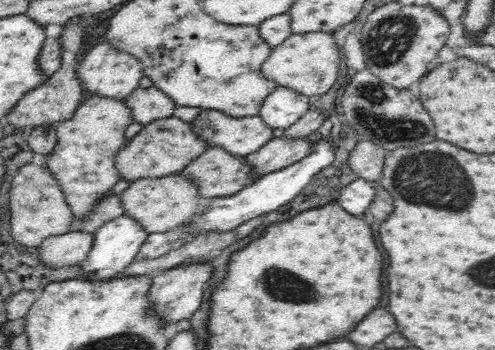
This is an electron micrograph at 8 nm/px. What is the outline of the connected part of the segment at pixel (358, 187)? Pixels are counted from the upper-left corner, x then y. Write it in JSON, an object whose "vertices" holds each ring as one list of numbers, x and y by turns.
{"vertices":[[358,178,347,187,340,189,336,203,340,204,348,213,360,215,370,207,370,203,375,200,376,196,375,182]]}

